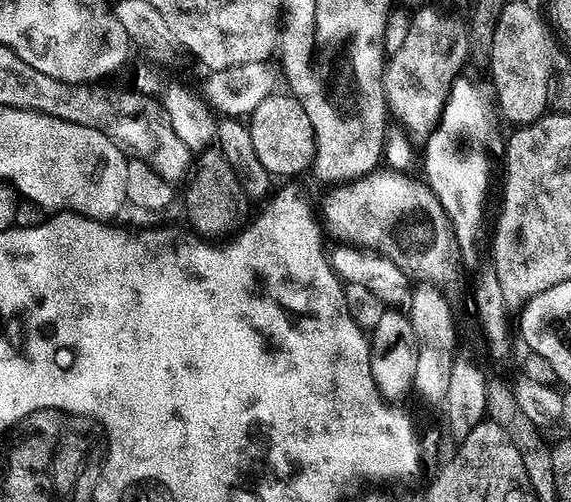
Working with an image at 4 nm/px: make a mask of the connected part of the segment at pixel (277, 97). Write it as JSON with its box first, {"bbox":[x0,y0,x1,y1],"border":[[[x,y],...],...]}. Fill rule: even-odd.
{"bbox":[248,91,314,173],"border":[[[277,91],[263,99],[251,112],[248,122],[253,153],[263,159],[266,170],[274,173],[301,173],[307,169],[307,159],[314,156],[314,136],[311,120],[307,119],[299,101],[288,92]]]}

